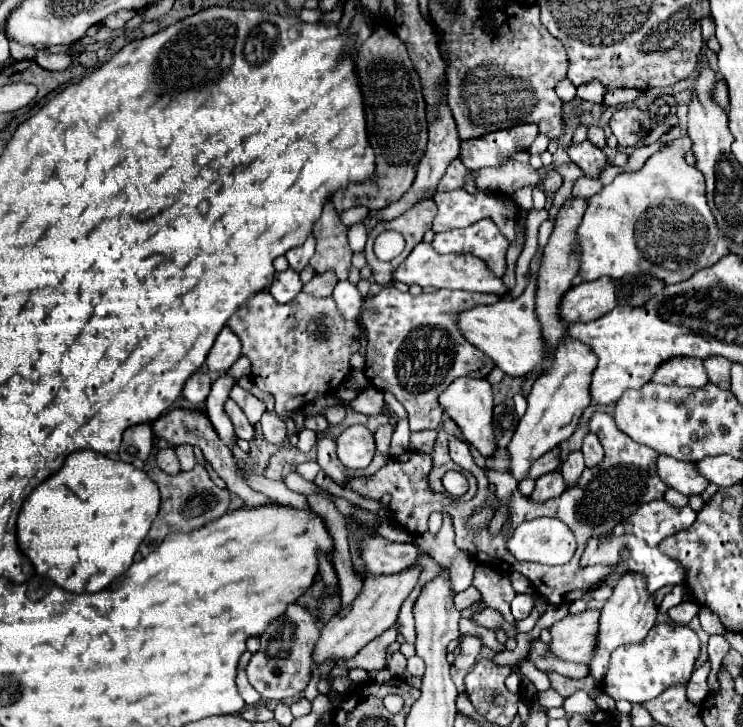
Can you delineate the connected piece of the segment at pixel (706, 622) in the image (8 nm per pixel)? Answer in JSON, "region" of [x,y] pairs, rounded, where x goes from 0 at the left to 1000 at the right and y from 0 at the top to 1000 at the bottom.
{"region":[[[942,836],[942,845],[939,845],[939,853],[942,853],[942,861],[948,869],[953,872],[974,872],[974,861],[969,858],[966,847],[958,845],[953,836]]]}

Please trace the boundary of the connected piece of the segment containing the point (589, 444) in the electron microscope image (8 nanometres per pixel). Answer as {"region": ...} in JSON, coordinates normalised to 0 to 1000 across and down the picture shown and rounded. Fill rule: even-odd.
{"region":[[[791,597],[786,602],[786,611],[783,611],[783,624],[786,624],[786,635],[789,635],[789,644],[799,644],[805,641],[810,633],[813,633],[813,619],[810,619],[810,611],[805,608],[805,602],[799,597]]]}

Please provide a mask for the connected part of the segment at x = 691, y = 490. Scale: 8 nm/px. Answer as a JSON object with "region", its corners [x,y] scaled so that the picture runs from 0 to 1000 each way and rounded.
{"region":[[[886,627],[883,630],[883,649],[899,671],[907,671],[918,677],[921,682],[942,680],[950,669],[953,660],[939,652],[931,635],[918,635],[918,633],[904,633],[904,627]]]}

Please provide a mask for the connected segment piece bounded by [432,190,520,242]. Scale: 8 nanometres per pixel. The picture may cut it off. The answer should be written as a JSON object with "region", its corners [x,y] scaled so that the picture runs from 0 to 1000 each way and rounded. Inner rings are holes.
{"region":[[[611,261],[611,264],[595,264],[595,267],[587,267],[584,270],[584,278],[590,283],[590,294],[584,300],[584,311],[581,316],[584,319],[600,319],[600,316],[611,316],[611,314],[627,314],[649,300],[673,300],[676,297],[676,319],[678,325],[689,333],[692,330],[692,322],[694,322],[694,297],[697,297],[697,283],[686,275],[686,272],[678,272],[676,275],[665,267],[657,267],[657,264],[641,264],[641,267],[630,267],[627,261]]]}

